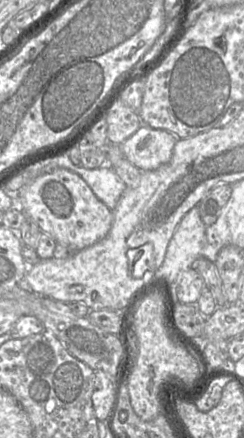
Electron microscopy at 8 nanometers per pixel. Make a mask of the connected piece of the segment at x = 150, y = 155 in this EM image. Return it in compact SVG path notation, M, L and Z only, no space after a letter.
M141 124L121 145L124 157L141 171L156 170L168 163L178 138L167 130Z

